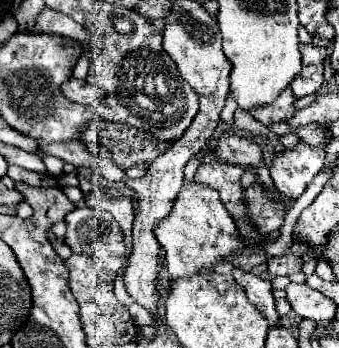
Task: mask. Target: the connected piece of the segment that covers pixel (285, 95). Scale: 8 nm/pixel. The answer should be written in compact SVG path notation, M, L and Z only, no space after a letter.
M284 89L276 99L274 103L268 103L268 105L260 105L260 107L254 107L252 109L252 115L256 121L264 123L264 125L270 125L270 123L278 123L278 121L288 121L294 113L292 113L292 103L294 103L294 95L290 93L290 89Z

